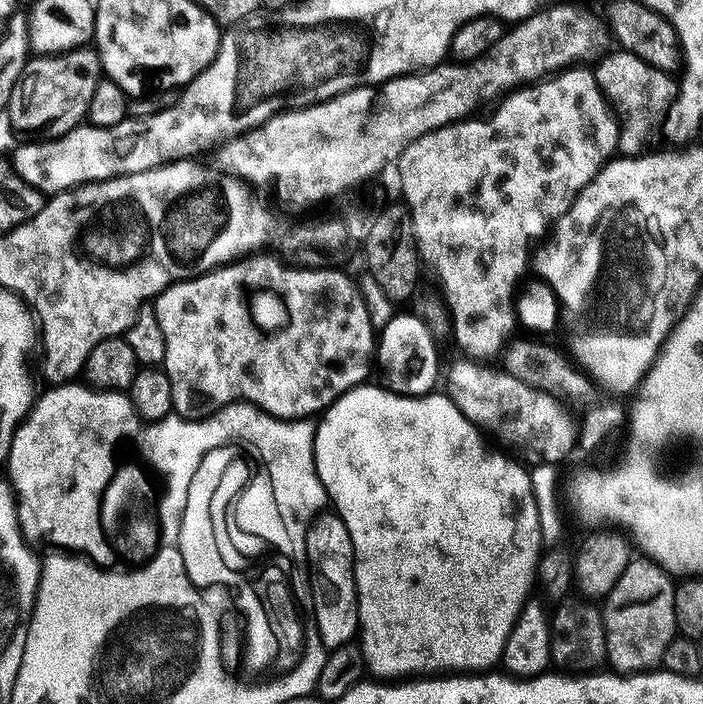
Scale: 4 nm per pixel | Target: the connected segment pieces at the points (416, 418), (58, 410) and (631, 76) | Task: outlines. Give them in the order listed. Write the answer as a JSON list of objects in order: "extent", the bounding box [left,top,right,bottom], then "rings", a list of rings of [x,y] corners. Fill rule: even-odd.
[{"extent":[314,383,542,682],"rings":[[[372,383],[356,385],[324,409],[316,424],[314,438],[316,473],[326,490],[331,507],[342,518],[342,522],[346,522],[346,530],[350,530],[360,619],[358,647],[364,655],[365,669],[384,682],[396,682],[401,678],[432,678],[437,674],[480,674],[495,669],[492,667],[501,663],[510,630],[514,630],[520,611],[529,603],[531,596],[528,595],[532,592],[532,584],[537,583],[536,568],[542,555],[538,506],[529,469],[524,469],[525,465],[519,459],[488,448],[489,441],[485,433],[472,424],[470,418],[462,414],[462,410],[458,410],[448,395],[402,396],[379,383]]]},{"extent":[6,382,142,568],"rings":[[[69,382],[66,384],[58,384],[58,385],[49,387],[47,390],[49,392],[41,391],[39,395],[37,395],[33,403],[32,409],[28,411],[27,416],[24,417],[24,421],[22,421],[22,423],[19,424],[18,427],[16,427],[16,433],[14,433],[14,435],[12,436],[12,445],[9,446],[8,448],[8,459],[6,461],[6,467],[8,467],[8,476],[10,479],[12,479],[12,488],[14,491],[16,491],[16,501],[14,501],[14,507],[16,510],[16,520],[17,522],[20,523],[20,535],[24,537],[25,541],[27,541],[29,545],[37,546],[36,544],[52,544],[48,546],[55,546],[57,549],[60,549],[60,550],[71,550],[73,553],[79,554],[91,560],[92,563],[97,564],[99,568],[112,568],[113,565],[115,565],[114,562],[115,561],[117,562],[118,560],[118,555],[116,553],[116,549],[111,539],[108,538],[108,536],[105,534],[103,530],[103,524],[100,521],[100,503],[103,500],[103,492],[106,490],[107,483],[110,482],[113,472],[116,471],[118,467],[118,460],[115,460],[115,458],[112,457],[112,455],[114,455],[116,452],[116,443],[118,443],[119,440],[123,438],[123,436],[133,435],[132,437],[135,437],[137,433],[141,431],[141,428],[142,428],[141,418],[139,414],[137,414],[137,412],[134,410],[134,406],[130,402],[130,398],[124,392],[109,392],[107,390],[97,390],[84,382]]]},{"extent":[594,50,677,156],"rings":[[[623,50],[609,51],[595,65],[594,71],[600,91],[620,125],[619,151],[626,156],[641,155],[649,147],[648,139],[661,131],[676,100],[677,81],[669,73],[650,66],[650,62]]]}]

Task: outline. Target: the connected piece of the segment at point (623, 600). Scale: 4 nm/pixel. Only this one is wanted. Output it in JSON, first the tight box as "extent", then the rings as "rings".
{"extent":[602,558,677,674],"rings":[[[647,558],[639,559],[629,559],[626,570],[622,570],[622,578],[614,582],[614,590],[610,590],[610,594],[602,601],[604,633],[608,647],[607,663],[613,664],[611,667],[620,674],[635,674],[655,669],[663,661],[666,646],[670,646],[670,642],[677,635],[674,618],[676,584],[673,577],[654,561]]]}

